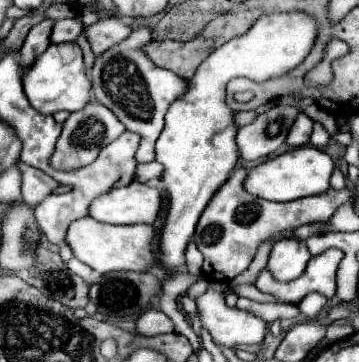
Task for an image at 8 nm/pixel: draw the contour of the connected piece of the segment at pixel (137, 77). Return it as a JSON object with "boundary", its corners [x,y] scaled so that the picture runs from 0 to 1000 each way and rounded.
{"boundary":[[[390,72],[368,83],[362,105],[345,116],[301,133],[290,149],[279,149],[262,171],[262,188],[251,199],[256,210],[256,254],[262,271],[290,287],[301,304],[323,315],[323,326],[357,348],[362,365],[390,376],[390,403],[376,436],[384,450],[412,450],[429,442],[429,392],[440,387],[451,354],[457,354],[457,315],[468,293],[501,271],[524,232],[501,210],[490,210],[474,193],[440,188],[401,155],[401,116],[418,116],[418,83],[407,72]]]}

